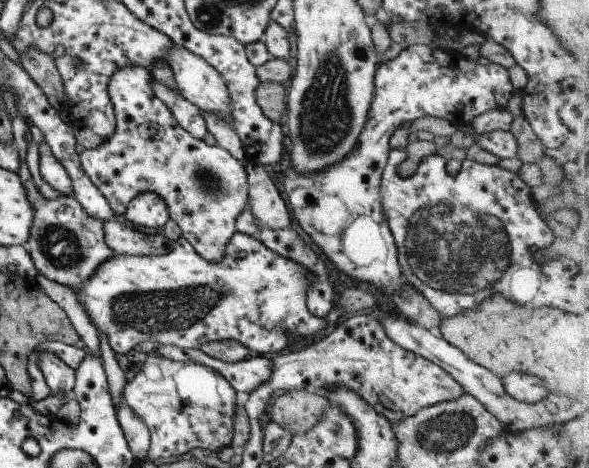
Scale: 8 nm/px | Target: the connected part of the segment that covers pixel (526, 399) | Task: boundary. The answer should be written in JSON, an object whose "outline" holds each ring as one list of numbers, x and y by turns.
{"outline":[[510,372,501,378,505,392,525,404,539,402,549,392,543,381,532,374]]}

